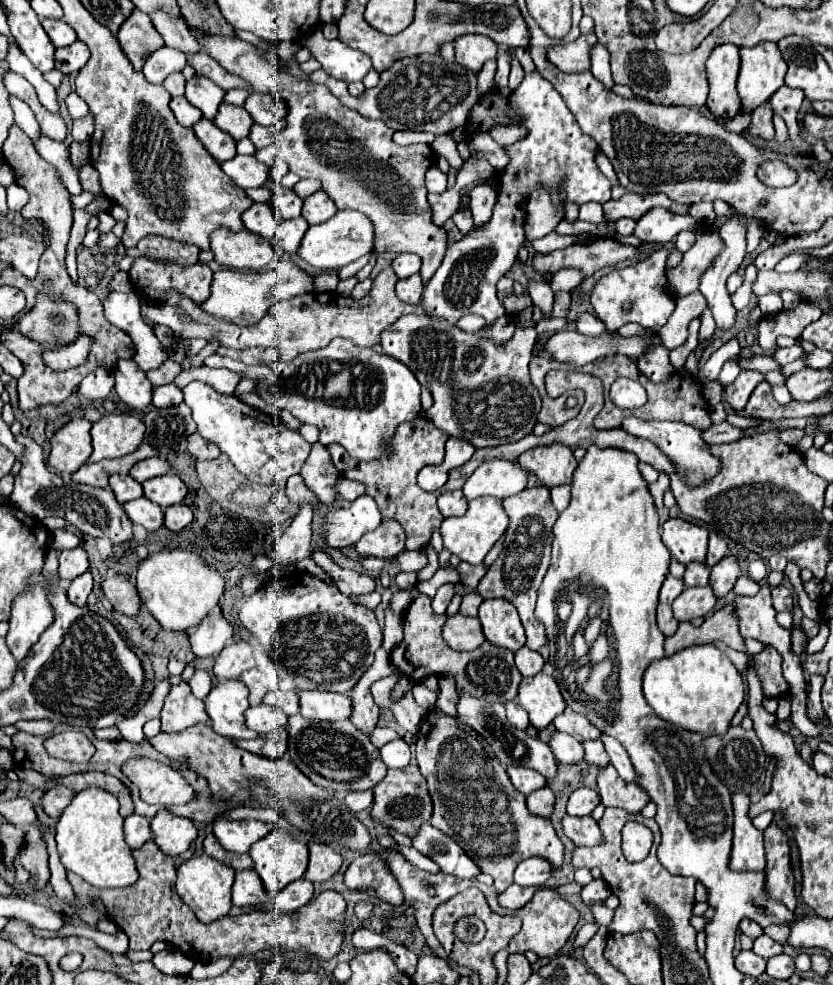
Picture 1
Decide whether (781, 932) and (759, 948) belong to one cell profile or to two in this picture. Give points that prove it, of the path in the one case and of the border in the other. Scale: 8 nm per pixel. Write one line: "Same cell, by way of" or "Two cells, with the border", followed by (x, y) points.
Two cells, with the border (764, 934), (771, 936), (776, 942), (779, 942), (780, 944), (784, 945)

